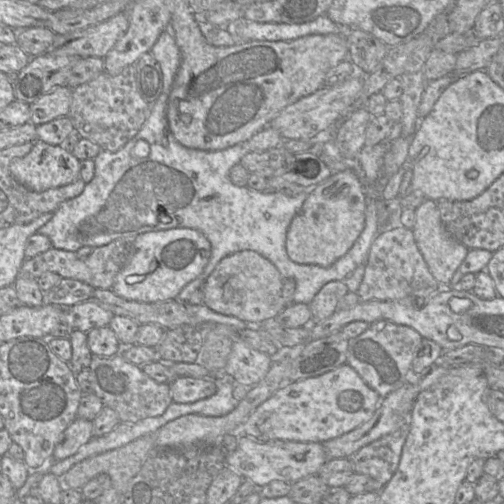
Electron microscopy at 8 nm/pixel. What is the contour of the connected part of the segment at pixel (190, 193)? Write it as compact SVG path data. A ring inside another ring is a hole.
M170 23L169 29L165 29L160 34L150 53L160 64L163 74L163 88L159 98L151 104L144 125L120 150L116 152L101 150L94 158L95 171L93 179L86 183L80 195L61 203L53 213L51 220L39 228L37 233L49 237L54 248L77 252L84 246L97 248L118 239L133 241L139 234L145 232L173 228L195 229L203 233L211 245L211 256L202 273L198 276L200 280L209 276L215 266L225 256L242 250L253 250L270 260L278 269L283 279L292 278L295 280L296 288L293 300L295 304L303 303L309 305L325 284L330 281L344 281L359 265L366 264L369 249L378 234L377 200L382 199L381 193L388 180L399 171L403 163L408 162L408 151L413 136L400 136L389 144L381 169L379 192L373 186L366 188L364 229L350 250L329 267L298 264L288 257L286 235L291 221L301 210L309 190L297 196L289 197L282 191L260 192L246 186L238 187L234 185L230 180L229 172L233 166L238 165L241 159L250 152L248 141L219 151L204 151L181 145L171 133L167 121L168 99L181 64L180 50L170 30ZM139 140L145 140L150 145L150 152L144 158L136 158L133 154L133 148Z

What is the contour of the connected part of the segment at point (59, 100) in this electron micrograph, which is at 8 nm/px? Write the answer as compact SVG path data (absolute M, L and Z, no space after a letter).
M59 86L44 94L36 102L30 104L29 122L38 126L59 117L67 116L72 92L73 89L68 86Z

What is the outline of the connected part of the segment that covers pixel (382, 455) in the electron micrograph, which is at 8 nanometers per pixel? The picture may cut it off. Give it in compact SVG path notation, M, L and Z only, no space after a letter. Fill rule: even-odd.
M405 423L394 432L360 448L348 457L354 473L368 475L385 485L398 468L409 432L410 423Z

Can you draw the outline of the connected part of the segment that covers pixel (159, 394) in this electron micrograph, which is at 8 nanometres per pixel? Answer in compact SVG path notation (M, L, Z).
M92 354L89 370L94 393L102 400L104 406L116 411L121 422L136 422L160 416L173 402L170 384L153 380L141 367L126 361L120 354L110 357Z

